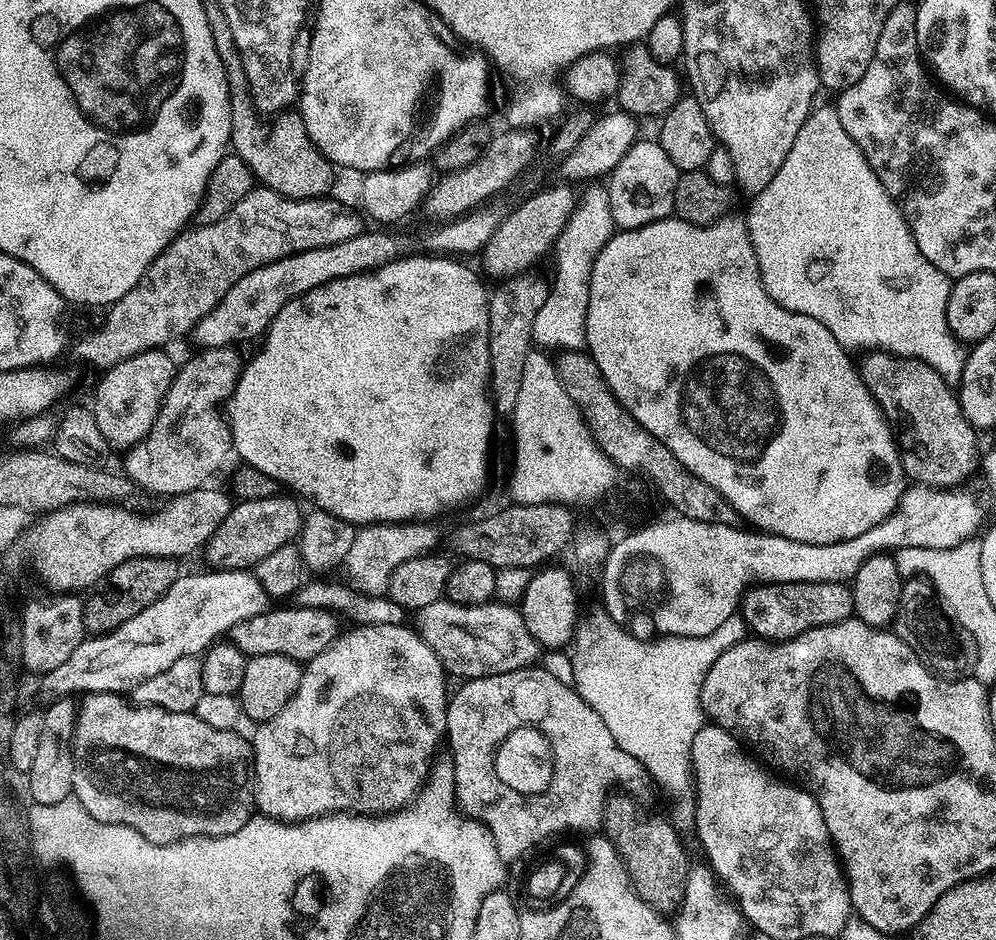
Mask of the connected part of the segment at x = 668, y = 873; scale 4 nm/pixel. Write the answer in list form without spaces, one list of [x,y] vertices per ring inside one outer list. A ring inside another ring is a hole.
[[[609,795],[604,806],[603,835],[618,850],[628,871],[632,889],[656,912],[675,913],[684,900],[684,887],[690,861],[684,844],[680,841],[677,825],[671,819],[647,816],[628,796]]]

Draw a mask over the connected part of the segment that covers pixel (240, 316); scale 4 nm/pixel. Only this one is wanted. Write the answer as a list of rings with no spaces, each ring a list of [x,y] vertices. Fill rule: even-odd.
[[[476,208],[465,214],[442,222],[438,228],[432,229],[426,236],[415,244],[412,240],[395,240],[391,231],[365,230],[358,234],[358,238],[350,238],[346,242],[338,242],[338,246],[326,246],[318,250],[306,250],[286,258],[278,258],[278,262],[262,266],[258,270],[250,270],[192,328],[190,340],[197,345],[197,349],[227,348],[239,344],[242,340],[252,340],[263,337],[268,328],[274,322],[274,318],[294,298],[298,298],[303,292],[314,290],[318,286],[330,283],[331,280],[353,276],[359,272],[373,272],[381,268],[391,260],[403,257],[405,254],[473,254],[483,251],[490,235],[500,224],[501,215],[487,208]]]

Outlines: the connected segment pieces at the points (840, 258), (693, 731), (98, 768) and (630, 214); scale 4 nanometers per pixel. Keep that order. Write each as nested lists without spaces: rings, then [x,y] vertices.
[[[813,107],[811,114],[802,122],[802,130],[798,130],[798,138],[794,138],[794,146],[790,146],[790,154],[786,154],[786,162],[778,166],[778,174],[770,178],[766,190],[762,190],[758,195],[751,197],[748,212],[746,211],[746,223],[750,242],[754,246],[754,254],[758,258],[758,270],[762,278],[762,286],[778,306],[782,306],[791,312],[806,314],[806,318],[814,318],[838,338],[838,342],[846,349],[855,350],[855,348],[864,348],[863,350],[876,350],[881,352],[892,352],[896,356],[905,356],[926,362],[938,374],[949,382],[959,381],[962,370],[964,369],[964,357],[966,348],[955,333],[952,332],[946,316],[950,290],[952,289],[952,280],[938,266],[934,266],[918,250],[918,242],[912,237],[912,232],[904,220],[904,213],[901,212],[899,203],[884,187],[880,181],[880,176],[868,165],[868,159],[862,154],[862,150],[846,134],[846,129],[842,127],[842,122],[838,122],[838,114],[835,107],[820,108]]]
[[[597,610],[597,612],[588,612],[579,617],[576,626],[576,635],[572,637],[570,645],[570,653],[572,652],[572,677],[571,683],[576,689],[576,693],[581,696],[598,714],[598,718],[602,718],[602,722],[606,722],[606,730],[610,730],[610,734],[614,737],[614,742],[618,742],[618,746],[622,746],[622,750],[626,750],[626,754],[633,761],[636,759],[676,801],[672,804],[671,815],[674,817],[677,825],[683,826],[692,820],[692,815],[696,812],[696,804],[692,800],[684,800],[692,792],[692,743],[696,740],[696,735],[700,732],[704,720],[706,724],[706,713],[700,695],[702,694],[702,682],[706,682],[706,674],[710,670],[710,666],[714,666],[714,662],[718,662],[718,658],[722,658],[722,654],[726,650],[730,650],[730,646],[734,646],[738,642],[742,642],[749,635],[748,624],[743,616],[737,614],[726,618],[726,622],[722,622],[720,626],[710,634],[705,636],[665,636],[661,635],[660,640],[644,640],[640,641],[632,632],[624,629],[625,625],[621,621],[615,620],[608,612]]]
[[[90,692],[79,701],[76,709],[76,725],[72,739],[72,757],[76,760],[74,774],[74,799],[82,802],[86,810],[94,818],[107,824],[128,824],[136,828],[142,835],[155,844],[173,844],[191,836],[225,836],[234,834],[234,830],[242,830],[246,822],[252,819],[256,807],[256,755],[252,749],[252,741],[246,735],[239,736],[239,731],[216,730],[214,726],[198,718],[195,712],[175,712],[160,708],[158,705],[146,705],[133,702],[119,692]]]
[[[637,139],[606,180],[610,214],[617,229],[641,228],[655,220],[669,219],[673,215],[674,186],[678,186],[680,173],[659,142]]]

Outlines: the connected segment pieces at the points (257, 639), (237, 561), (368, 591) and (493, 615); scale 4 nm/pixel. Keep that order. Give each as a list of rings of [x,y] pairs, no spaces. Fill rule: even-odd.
[[[272,606],[267,612],[238,622],[231,628],[230,643],[238,650],[242,650],[247,657],[258,654],[282,654],[286,658],[301,662],[314,659],[335,642],[338,635],[337,617],[321,608],[291,607]]]
[[[277,494],[270,498],[233,503],[230,514],[226,514],[222,526],[214,530],[214,534],[202,549],[202,557],[204,556],[205,562],[208,563],[205,565],[209,569],[225,572],[252,570],[258,562],[262,562],[262,558],[274,554],[278,546],[295,541],[299,537],[302,523],[301,501],[288,496]]]
[[[428,522],[407,524],[366,524],[357,531],[350,551],[346,553],[342,568],[348,571],[347,583],[367,596],[382,596],[387,593],[388,579],[402,562],[415,556],[427,556],[436,544],[436,532]]]
[[[441,598],[430,606],[415,609],[414,631],[434,650],[444,665],[447,675],[460,676],[464,680],[486,678],[490,674],[510,674],[519,668],[537,663],[542,655],[539,642],[526,630],[519,607],[508,602],[486,604],[456,604]]]

